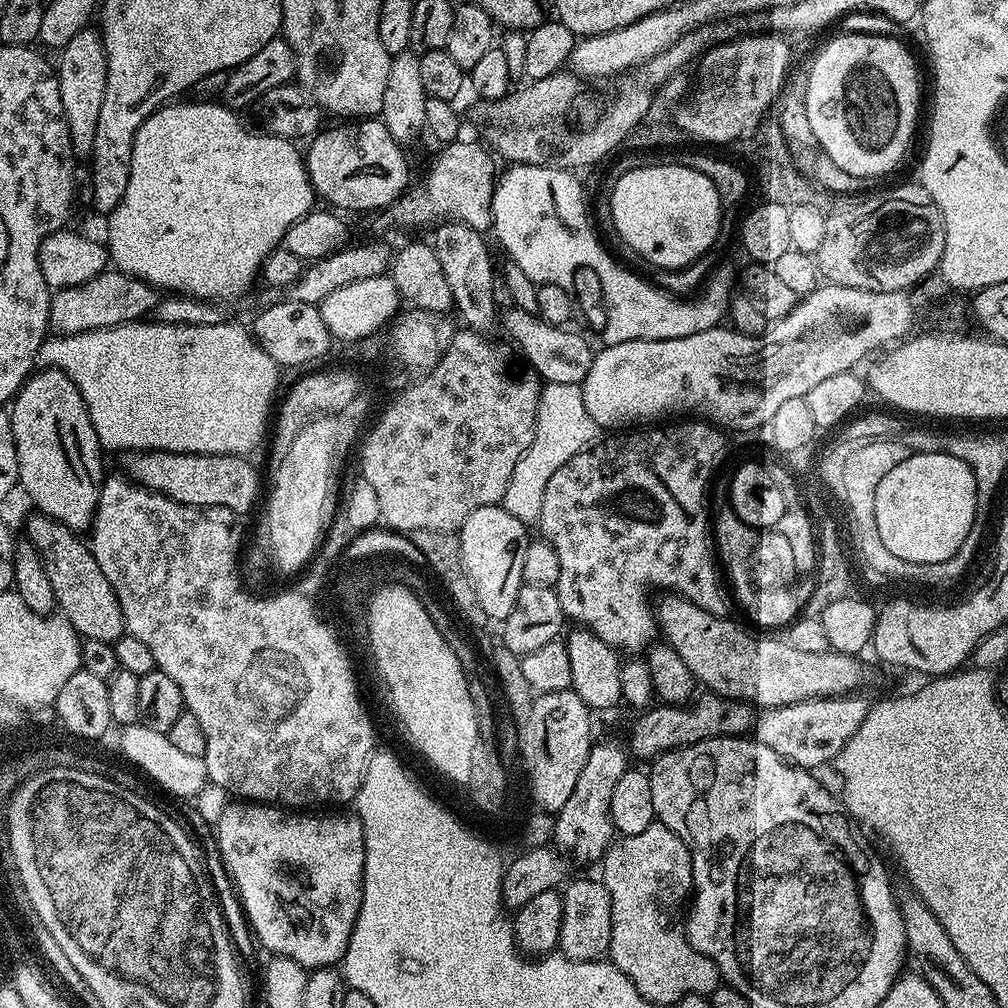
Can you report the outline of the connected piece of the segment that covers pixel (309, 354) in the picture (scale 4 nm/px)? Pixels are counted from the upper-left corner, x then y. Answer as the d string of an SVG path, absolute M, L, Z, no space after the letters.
M285 298L277 305L259 309L256 314L254 339L266 350L266 354L270 354L270 358L274 358L274 362L281 369L296 368L299 364L312 364L315 360L322 359L327 354L328 347L334 344L333 334L315 304Z

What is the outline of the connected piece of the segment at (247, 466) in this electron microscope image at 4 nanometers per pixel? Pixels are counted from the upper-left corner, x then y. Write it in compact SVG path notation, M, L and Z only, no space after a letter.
M154 452L147 457L148 460L148 472L152 475L152 481L150 481L150 487L154 492L160 492L163 496L168 496L172 500L177 500L183 504L189 504L195 508L228 508L231 512L237 514L243 514L248 512L256 504L256 499L261 499L262 488L260 492L260 476L256 473L256 468L251 464L251 459L244 456L215 456L214 454L190 454L189 452Z

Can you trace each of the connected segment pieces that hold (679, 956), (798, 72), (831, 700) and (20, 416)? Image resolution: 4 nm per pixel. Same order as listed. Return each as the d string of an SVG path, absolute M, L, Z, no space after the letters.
M653 822L642 830L642 834L620 836L602 857L604 873L602 879L612 899L610 906L610 962L638 990L642 998L654 1002L657 1006L664 1004L679 1005L686 994L708 996L721 987L722 977L716 963L709 956L701 954L688 941L686 931L686 901L692 887L692 854L688 847L666 825Z
M793 67L789 71L788 79L780 87L780 94L776 97L774 105L774 123L782 130L782 138L786 138L786 150L790 150L790 158L798 170L817 189L825 193L856 192L859 188L868 188L874 184L873 177L855 176L846 174L826 150L822 150L822 142L814 138L814 130L810 130L810 118L806 118L806 86L808 85L808 68Z
M849 694L846 696L823 696L817 700L803 700L797 704L787 704L777 708L765 708L755 717L754 738L758 743L770 746L779 756L797 765L800 768L817 770L823 764L831 765L837 754L854 738L858 726L862 725L863 719L869 712L869 701L864 701L860 694Z
M40 368L25 380L10 404L14 446L18 454L18 484L37 504L43 515L62 522L73 530L87 529L96 514L100 485L105 479L104 464L100 461L102 449L98 434L90 422L86 402L78 386L61 368Z

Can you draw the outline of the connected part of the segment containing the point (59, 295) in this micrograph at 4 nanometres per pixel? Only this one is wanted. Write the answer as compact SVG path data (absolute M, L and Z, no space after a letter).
M106 270L85 284L53 291L48 322L56 334L116 328L119 324L143 321L154 310L157 299L157 289L145 280L119 270Z

